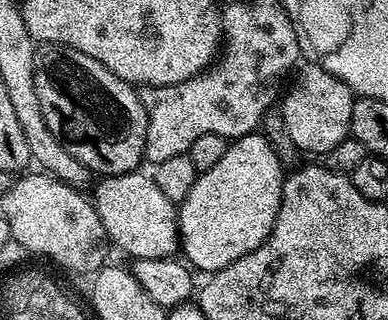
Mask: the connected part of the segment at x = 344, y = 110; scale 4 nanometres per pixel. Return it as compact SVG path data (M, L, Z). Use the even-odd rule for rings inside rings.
M306 64L291 79L291 86L285 89L280 102L280 111L288 136L292 138L297 149L306 154L324 156L337 143L349 137L352 106L355 97L342 80L328 74L322 67ZM282 104L282 105L281 105Z

